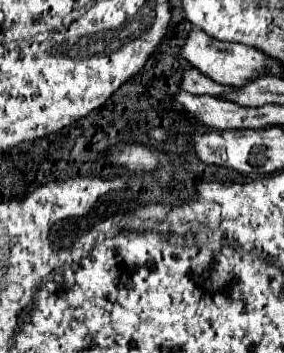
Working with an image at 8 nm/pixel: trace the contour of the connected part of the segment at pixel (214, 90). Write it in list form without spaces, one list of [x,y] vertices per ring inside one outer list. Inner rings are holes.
[[[185,68],[183,78],[181,78],[181,88],[191,94],[209,94],[209,96],[219,96],[227,90],[235,90],[233,86],[221,86],[213,80],[209,80],[205,74],[197,72],[197,68]]]

